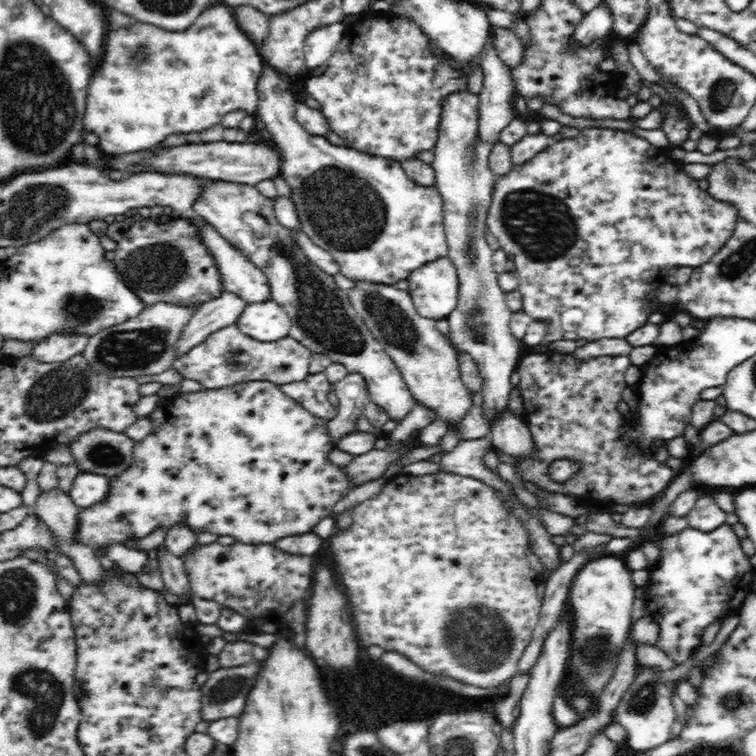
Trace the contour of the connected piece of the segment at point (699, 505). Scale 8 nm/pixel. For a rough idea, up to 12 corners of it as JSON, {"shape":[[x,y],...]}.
{"shape":[[703,492],[687,514],[690,528],[710,532],[726,522],[713,492]]}

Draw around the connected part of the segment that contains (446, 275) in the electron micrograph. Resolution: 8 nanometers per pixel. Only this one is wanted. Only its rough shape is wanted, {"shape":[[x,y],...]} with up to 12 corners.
{"shape":[[446,256],[407,278],[416,312],[446,319],[455,309],[458,273]]}

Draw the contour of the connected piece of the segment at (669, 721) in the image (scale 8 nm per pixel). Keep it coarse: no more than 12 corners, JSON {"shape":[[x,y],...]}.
{"shape":[[641,664],[613,720],[644,752],[671,741],[677,682]]}

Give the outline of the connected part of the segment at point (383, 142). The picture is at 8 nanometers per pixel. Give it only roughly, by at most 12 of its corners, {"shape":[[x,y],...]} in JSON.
{"shape":[[364,13],[305,89],[347,148],[436,147],[468,90],[414,21]]}

